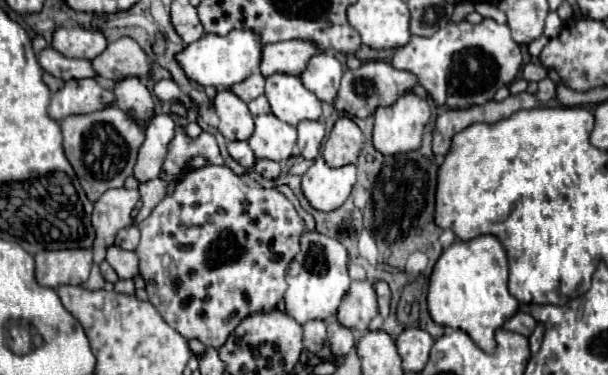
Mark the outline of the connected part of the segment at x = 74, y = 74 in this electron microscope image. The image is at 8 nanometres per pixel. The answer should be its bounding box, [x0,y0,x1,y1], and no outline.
[38,48,98,80]

